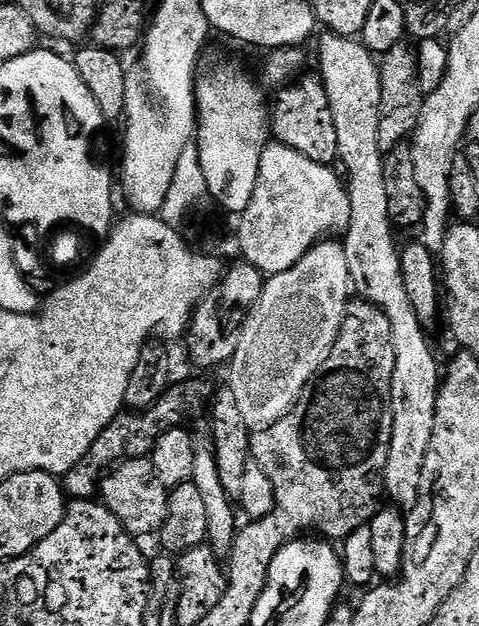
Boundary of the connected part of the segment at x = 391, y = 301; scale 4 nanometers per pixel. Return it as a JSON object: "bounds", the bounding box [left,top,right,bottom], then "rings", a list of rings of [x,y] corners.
{"bounds":[319,32,443,507],"rings":[[[322,32],[321,37],[321,70],[319,76],[325,84],[327,99],[331,107],[331,115],[335,119],[335,132],[339,134],[340,164],[345,164],[349,172],[347,188],[351,203],[351,219],[349,228],[343,237],[345,254],[347,255],[347,271],[356,296],[362,301],[369,301],[375,307],[382,309],[391,323],[393,346],[395,347],[395,375],[391,387],[393,400],[393,430],[391,431],[391,447],[385,460],[385,475],[383,489],[397,507],[412,507],[419,499],[419,483],[423,475],[423,463],[429,454],[431,439],[435,431],[435,407],[437,406],[437,390],[443,380],[442,374],[437,374],[437,357],[425,338],[426,330],[420,319],[415,315],[415,307],[411,307],[411,299],[407,299],[407,287],[403,287],[403,271],[401,270],[401,249],[393,238],[395,226],[387,211],[387,183],[385,182],[385,157],[379,147],[379,115],[381,114],[381,71],[379,61],[374,54],[365,48],[360,40],[352,37],[340,37],[338,33]]]}

